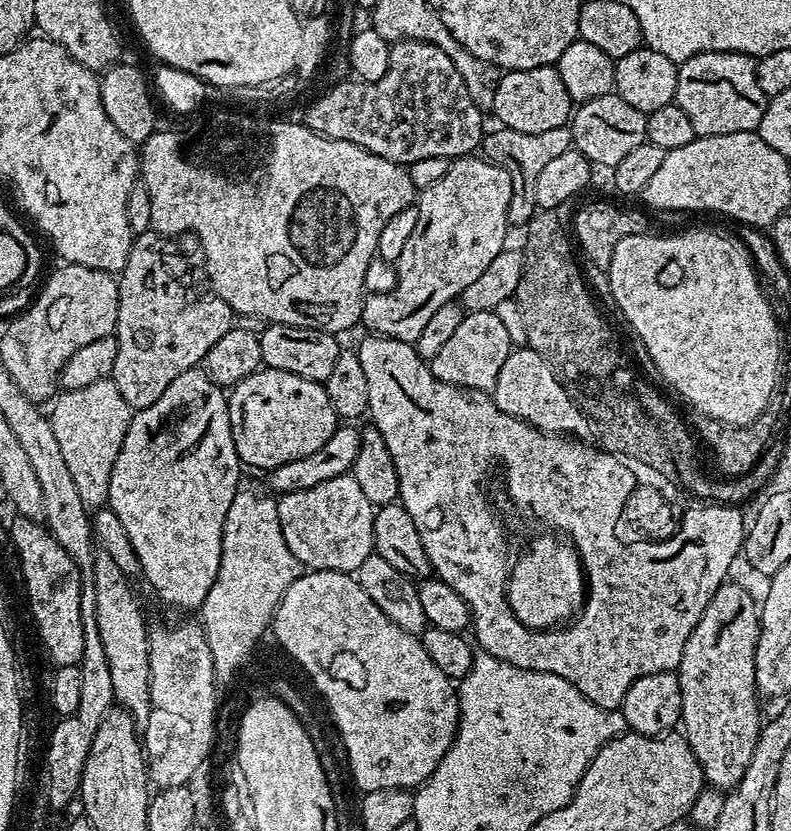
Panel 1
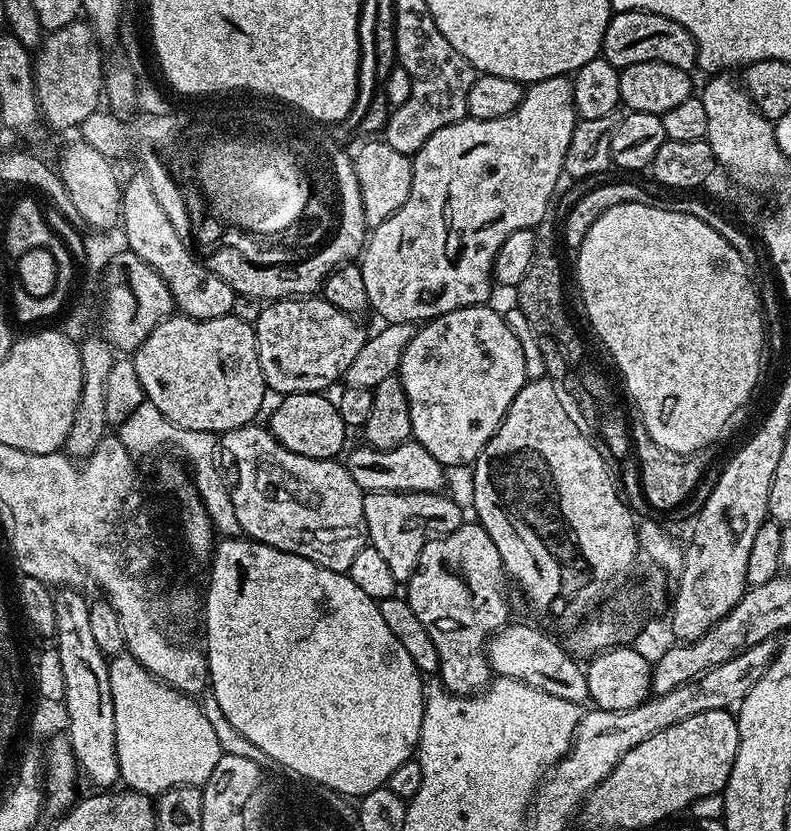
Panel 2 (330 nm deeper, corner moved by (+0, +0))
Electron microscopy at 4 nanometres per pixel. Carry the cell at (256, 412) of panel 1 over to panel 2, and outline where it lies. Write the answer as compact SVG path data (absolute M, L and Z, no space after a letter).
M289 392L281 399L284 401L273 410L272 417L266 421L266 424L274 434L274 438L278 442L282 442L282 446L286 446L286 450L290 450L294 454L302 454L306 458L318 458L319 460L339 457L339 452L345 451L346 426L342 422L340 411L336 409L335 403L331 399L328 401L326 397L327 395L318 392Z

